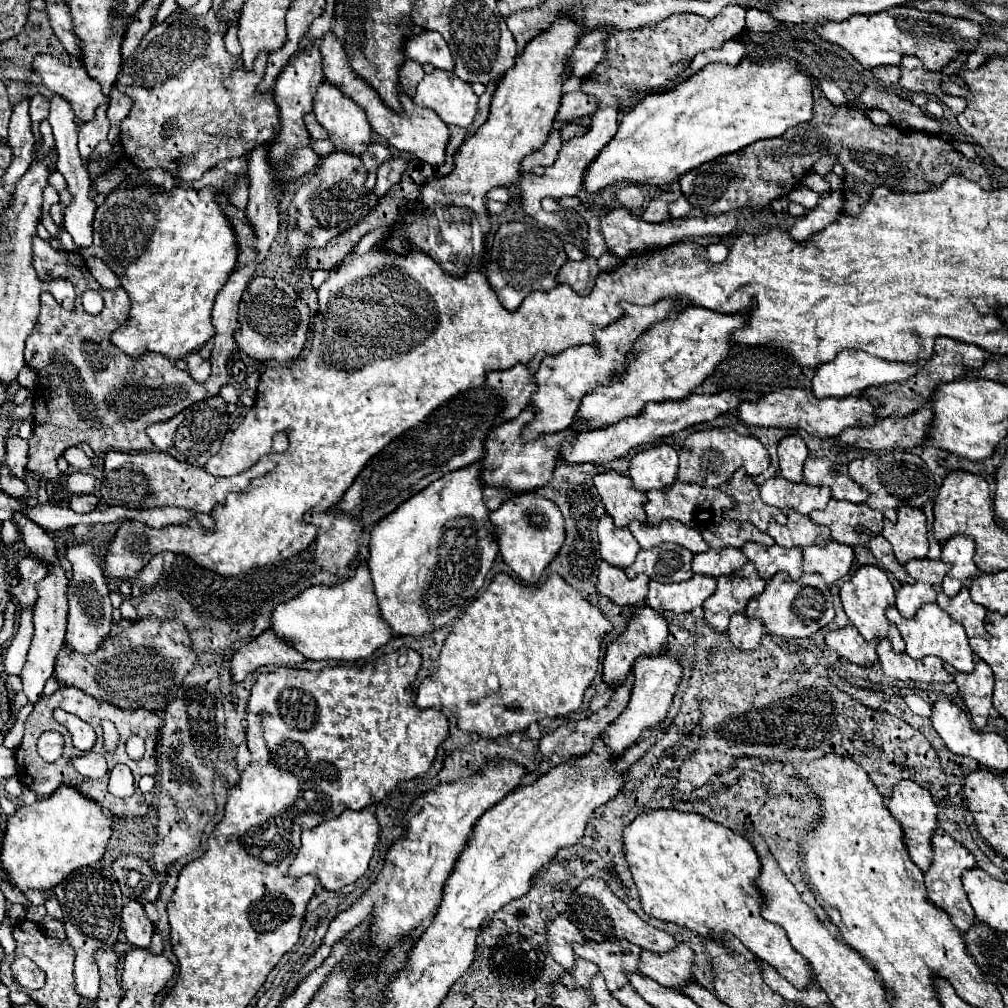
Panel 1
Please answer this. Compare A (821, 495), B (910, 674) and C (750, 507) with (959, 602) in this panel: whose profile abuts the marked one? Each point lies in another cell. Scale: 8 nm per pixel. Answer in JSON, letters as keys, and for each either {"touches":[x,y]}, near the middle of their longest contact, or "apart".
{"A":"apart","B":"apart","C":"apart"}

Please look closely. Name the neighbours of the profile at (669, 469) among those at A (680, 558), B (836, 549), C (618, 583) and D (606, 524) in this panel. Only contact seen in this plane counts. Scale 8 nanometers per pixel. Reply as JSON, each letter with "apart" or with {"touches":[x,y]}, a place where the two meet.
{"A":"apart","B":"apart","C":"apart","D":"apart"}

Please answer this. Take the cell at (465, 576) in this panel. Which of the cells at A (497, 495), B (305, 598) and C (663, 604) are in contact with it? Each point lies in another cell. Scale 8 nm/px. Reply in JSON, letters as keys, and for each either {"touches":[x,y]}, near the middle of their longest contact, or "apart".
{"A":{"touches":[483,500]},"B":{"touches":[377,600]},"C":"apart"}

